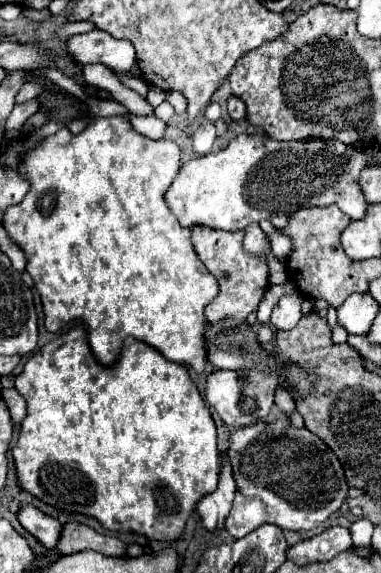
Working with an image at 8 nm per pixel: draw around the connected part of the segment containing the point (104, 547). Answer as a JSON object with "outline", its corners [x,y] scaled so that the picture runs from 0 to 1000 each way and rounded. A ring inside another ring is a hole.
{"outline":[[[205,911],[168,914],[152,960],[157,967],[199,967],[215,960],[247,960],[283,970],[331,970],[331,949],[320,942],[273,935]]]}

